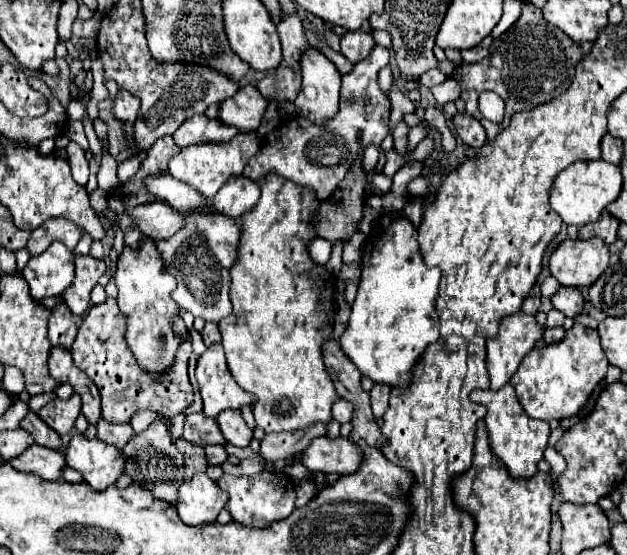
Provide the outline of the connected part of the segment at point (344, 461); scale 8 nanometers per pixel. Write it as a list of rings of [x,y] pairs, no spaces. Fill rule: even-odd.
[[[317,437],[301,453],[301,463],[309,471],[345,475],[347,471],[357,471],[361,463],[361,451],[351,439],[345,437]]]

